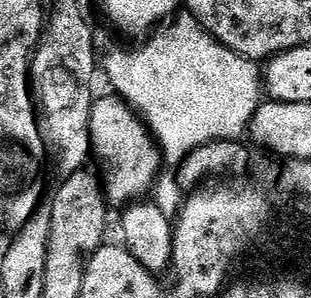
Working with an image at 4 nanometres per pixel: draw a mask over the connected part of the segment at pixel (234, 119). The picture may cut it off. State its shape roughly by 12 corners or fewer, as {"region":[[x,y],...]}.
{"region":[[212,32],[152,33],[103,72],[155,128],[166,165],[244,133],[250,57]]}

